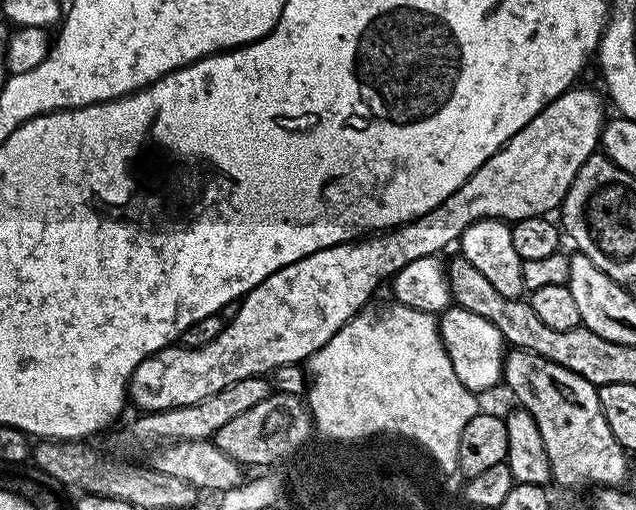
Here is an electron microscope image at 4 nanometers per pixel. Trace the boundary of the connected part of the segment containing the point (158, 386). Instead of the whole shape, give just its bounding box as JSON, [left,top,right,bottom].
[128,89,606,413]

